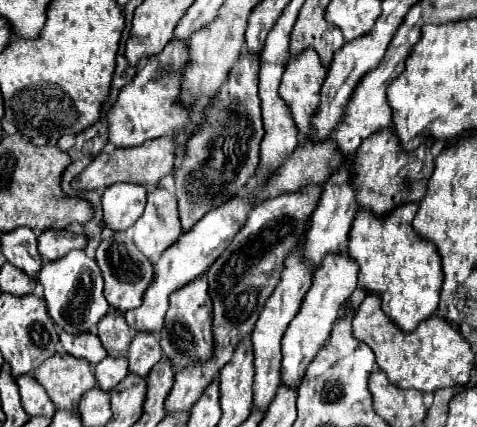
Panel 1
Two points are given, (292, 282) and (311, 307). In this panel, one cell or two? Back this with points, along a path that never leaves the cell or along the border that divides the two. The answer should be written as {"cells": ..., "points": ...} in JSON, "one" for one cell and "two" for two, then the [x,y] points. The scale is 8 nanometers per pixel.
{"cells":"two","points":[[281,381],[281,341],[290,322],[294,320],[296,314],[300,311],[304,296],[306,296],[306,292],[310,289],[312,276]]}

